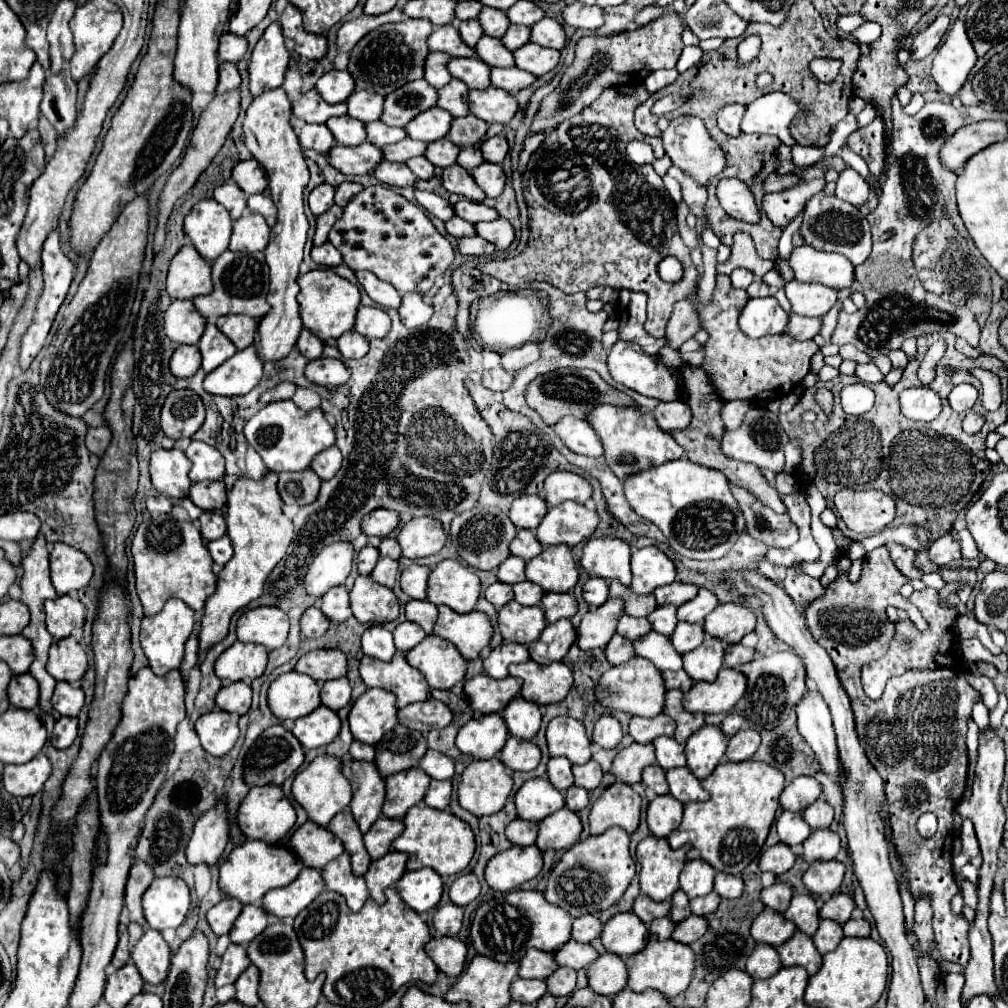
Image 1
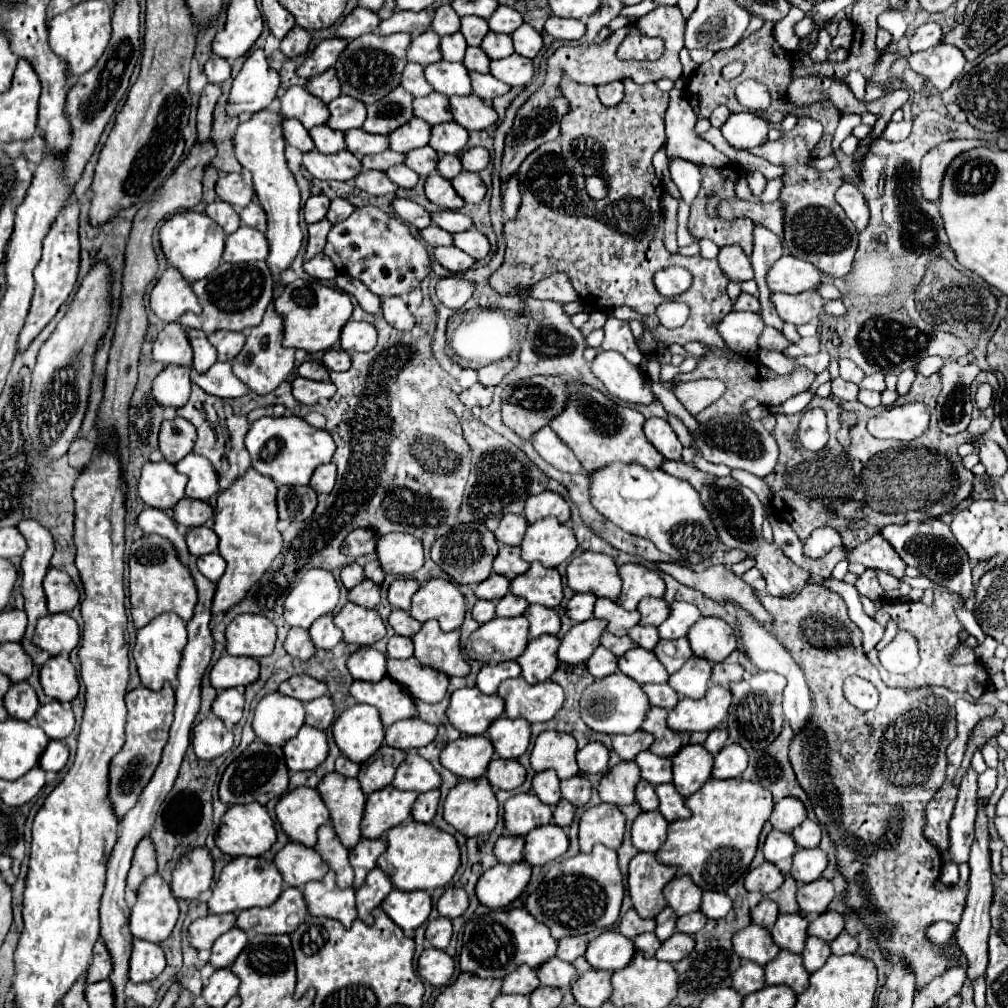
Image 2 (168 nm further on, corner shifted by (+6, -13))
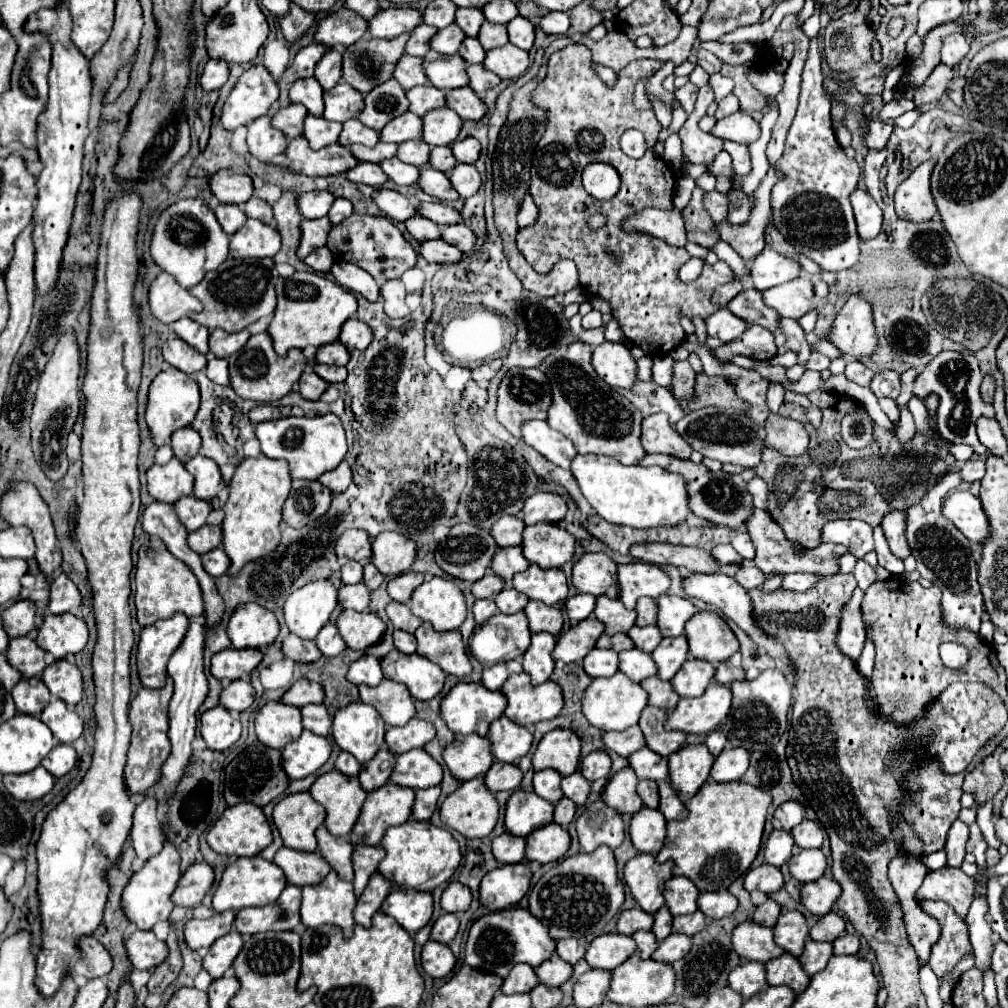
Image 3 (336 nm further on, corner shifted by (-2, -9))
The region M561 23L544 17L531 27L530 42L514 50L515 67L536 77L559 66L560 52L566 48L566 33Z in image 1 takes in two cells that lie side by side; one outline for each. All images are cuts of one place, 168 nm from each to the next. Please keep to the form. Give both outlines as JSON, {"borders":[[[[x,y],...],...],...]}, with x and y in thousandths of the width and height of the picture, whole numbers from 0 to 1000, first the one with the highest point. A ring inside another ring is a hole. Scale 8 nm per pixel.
{"borders":[[[[543,16],[527,27],[526,42],[557,52],[563,45],[560,31],[557,23]]],[[[524,42],[510,52],[511,66],[528,72],[532,76],[542,74],[555,65],[556,52],[545,47]]]]}

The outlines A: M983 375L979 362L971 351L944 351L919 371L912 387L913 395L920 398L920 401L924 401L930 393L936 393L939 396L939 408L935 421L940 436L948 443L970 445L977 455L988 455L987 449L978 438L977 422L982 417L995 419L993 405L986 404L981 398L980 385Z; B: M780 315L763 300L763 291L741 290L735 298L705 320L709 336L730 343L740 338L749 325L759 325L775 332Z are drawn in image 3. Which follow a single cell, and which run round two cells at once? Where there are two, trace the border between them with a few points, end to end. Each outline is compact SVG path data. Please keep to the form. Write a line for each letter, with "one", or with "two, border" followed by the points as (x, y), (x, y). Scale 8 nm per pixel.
A: one
B: two, border (724, 307), (737, 316), (749, 324)

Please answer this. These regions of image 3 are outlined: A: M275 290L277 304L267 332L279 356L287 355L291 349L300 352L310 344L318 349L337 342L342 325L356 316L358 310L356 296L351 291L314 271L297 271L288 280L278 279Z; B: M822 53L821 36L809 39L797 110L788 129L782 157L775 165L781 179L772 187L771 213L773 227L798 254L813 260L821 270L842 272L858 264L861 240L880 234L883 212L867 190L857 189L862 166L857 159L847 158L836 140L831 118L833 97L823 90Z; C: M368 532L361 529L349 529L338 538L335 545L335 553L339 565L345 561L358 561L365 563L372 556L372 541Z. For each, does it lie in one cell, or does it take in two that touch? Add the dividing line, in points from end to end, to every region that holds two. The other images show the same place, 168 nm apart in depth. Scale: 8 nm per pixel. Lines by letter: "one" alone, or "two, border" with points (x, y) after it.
A: one
B: two, border (857, 189), (848, 198), (852, 207), (857, 234), (862, 239)
C: one

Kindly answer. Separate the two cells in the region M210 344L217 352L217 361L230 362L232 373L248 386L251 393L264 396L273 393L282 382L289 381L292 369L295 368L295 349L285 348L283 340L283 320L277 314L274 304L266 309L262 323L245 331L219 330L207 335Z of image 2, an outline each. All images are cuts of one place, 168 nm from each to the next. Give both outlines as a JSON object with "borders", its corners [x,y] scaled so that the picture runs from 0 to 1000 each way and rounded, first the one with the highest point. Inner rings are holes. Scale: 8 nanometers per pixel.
{"borders":[[[[269,301],[264,307],[260,320],[257,323],[250,324],[244,329],[244,340],[235,355],[228,359],[230,362],[230,370],[234,375],[246,383],[249,390],[256,393],[262,393],[271,390],[280,379],[287,378],[290,366],[293,365],[293,346],[283,345],[280,341],[281,337],[281,317],[275,312],[272,302]]],[[[217,327],[205,332],[205,335],[214,346],[215,358],[229,359],[238,351],[238,347],[244,340],[245,332],[243,328]]]]}

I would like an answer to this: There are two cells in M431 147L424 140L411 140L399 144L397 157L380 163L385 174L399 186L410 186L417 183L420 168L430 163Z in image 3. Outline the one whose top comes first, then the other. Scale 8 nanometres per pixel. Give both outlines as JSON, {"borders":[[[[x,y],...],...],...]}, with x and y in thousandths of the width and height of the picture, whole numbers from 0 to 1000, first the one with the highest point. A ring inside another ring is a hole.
{"borders":[[[[408,139],[396,143],[394,157],[403,163],[410,163],[416,167],[427,162],[428,146],[421,139]]],[[[394,156],[379,160],[377,166],[387,177],[387,180],[396,185],[407,185],[414,182],[418,173],[416,166],[410,165],[410,163],[403,163],[403,161],[397,160]]]]}

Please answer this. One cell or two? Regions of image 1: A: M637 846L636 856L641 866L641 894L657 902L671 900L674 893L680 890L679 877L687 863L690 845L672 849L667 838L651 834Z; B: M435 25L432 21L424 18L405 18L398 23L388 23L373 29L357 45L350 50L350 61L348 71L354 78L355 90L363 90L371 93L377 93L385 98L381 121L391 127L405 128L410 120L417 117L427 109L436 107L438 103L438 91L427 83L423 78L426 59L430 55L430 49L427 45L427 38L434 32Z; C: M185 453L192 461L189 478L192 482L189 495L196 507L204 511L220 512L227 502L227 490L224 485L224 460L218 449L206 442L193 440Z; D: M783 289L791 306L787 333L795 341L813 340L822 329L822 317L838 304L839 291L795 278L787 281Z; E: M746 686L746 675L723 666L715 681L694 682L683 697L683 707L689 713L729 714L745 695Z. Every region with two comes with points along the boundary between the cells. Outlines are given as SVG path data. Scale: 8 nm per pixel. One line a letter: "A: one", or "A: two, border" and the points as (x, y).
A: one
B: two, border (422, 78), (411, 80), (384, 97)
C: two, border (222, 478), (201, 480), (192, 484)
D: two, border (791, 313), (794, 312), (811, 317), (819, 316), (821, 318)
E: one

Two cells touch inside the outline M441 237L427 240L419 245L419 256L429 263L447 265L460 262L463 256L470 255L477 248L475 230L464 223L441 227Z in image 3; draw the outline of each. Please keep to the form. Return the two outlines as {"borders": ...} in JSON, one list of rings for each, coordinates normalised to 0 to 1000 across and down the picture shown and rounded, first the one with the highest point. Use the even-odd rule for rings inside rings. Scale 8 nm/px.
{"borders":[[[[460,221],[438,225],[438,235],[440,239],[452,244],[461,253],[466,253],[473,246],[474,236],[471,228]]],[[[438,235],[432,238],[424,238],[416,243],[416,254],[426,261],[443,263],[456,260],[461,252],[452,244],[440,239]]]]}

